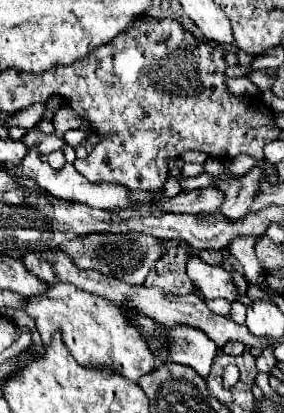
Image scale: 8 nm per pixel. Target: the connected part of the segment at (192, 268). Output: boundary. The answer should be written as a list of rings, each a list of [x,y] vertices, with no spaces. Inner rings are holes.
[[[193,255],[187,263],[187,275],[199,287],[199,291],[203,291],[205,299],[221,297],[231,303],[237,299],[237,285],[233,283],[231,273],[225,271],[223,267],[207,265],[197,255]]]

